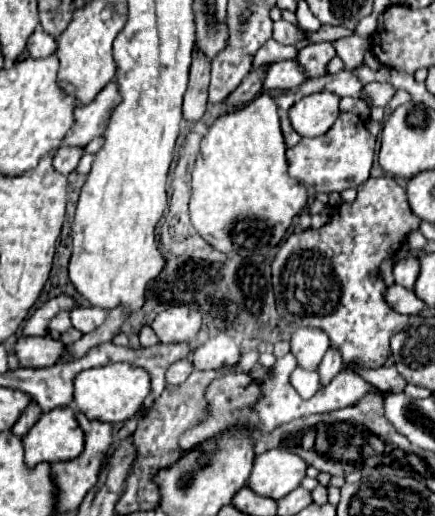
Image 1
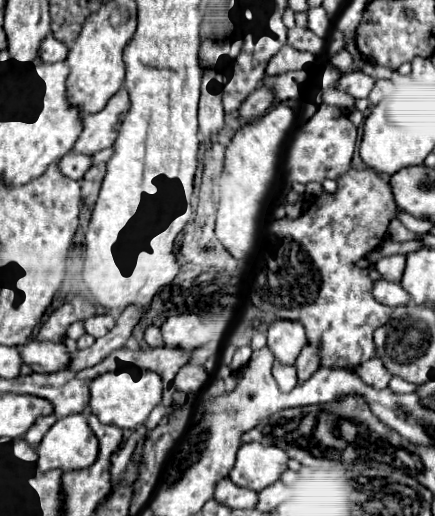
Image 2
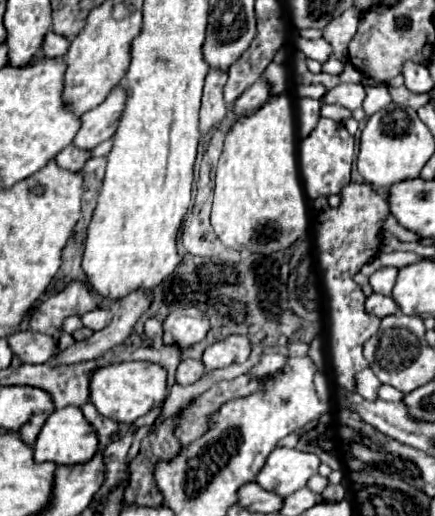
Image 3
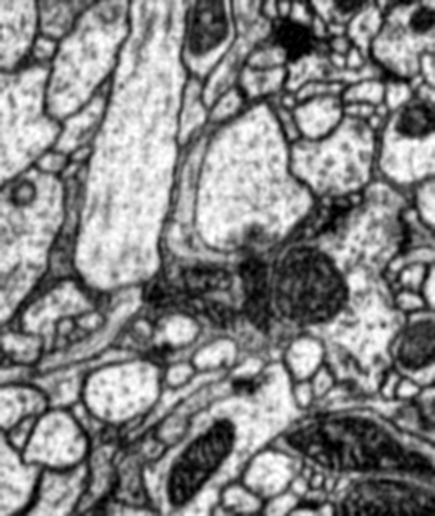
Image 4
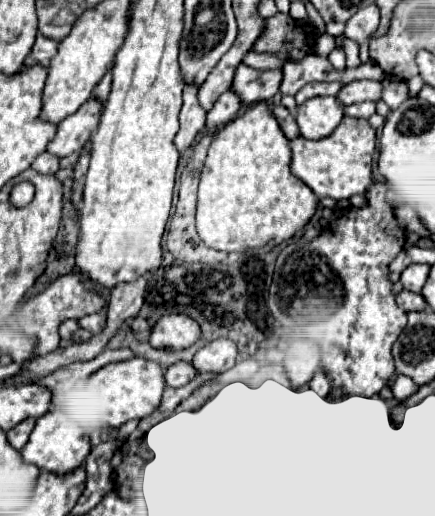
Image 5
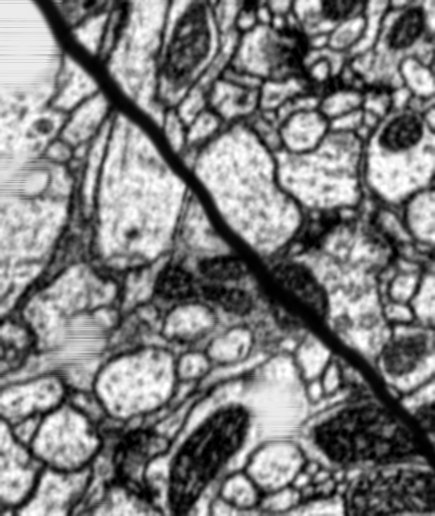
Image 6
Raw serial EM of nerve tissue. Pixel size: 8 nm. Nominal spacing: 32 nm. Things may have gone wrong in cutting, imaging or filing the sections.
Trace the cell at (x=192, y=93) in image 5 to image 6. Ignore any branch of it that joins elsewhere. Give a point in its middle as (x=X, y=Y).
(x=174, y=135)

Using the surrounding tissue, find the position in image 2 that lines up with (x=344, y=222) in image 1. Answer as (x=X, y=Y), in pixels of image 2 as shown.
(x=321, y=211)

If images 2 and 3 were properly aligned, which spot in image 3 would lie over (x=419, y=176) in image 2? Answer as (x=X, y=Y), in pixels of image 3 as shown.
(x=414, y=186)

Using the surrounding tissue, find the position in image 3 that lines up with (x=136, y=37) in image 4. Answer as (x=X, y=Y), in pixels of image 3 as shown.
(x=150, y=35)

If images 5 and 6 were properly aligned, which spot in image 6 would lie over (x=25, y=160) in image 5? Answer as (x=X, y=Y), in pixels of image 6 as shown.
(x=41, y=147)

